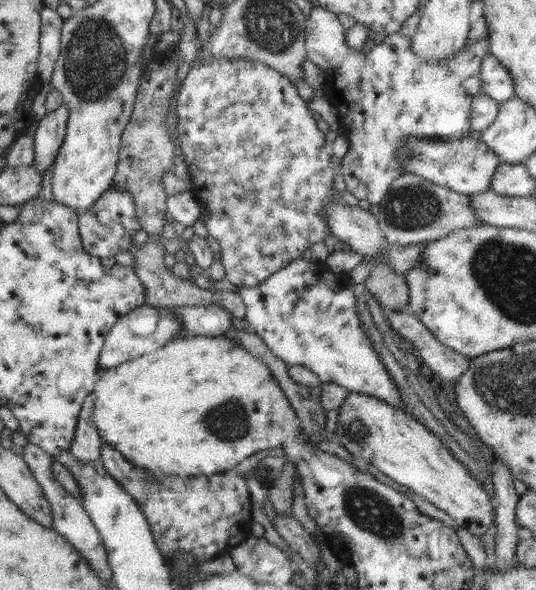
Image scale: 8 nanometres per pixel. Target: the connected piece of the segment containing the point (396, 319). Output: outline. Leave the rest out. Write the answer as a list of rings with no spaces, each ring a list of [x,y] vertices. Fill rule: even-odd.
[[[409,310],[392,311],[387,315],[387,321],[400,337],[409,340],[421,351],[422,362],[452,386],[469,367],[468,357],[444,346]]]

